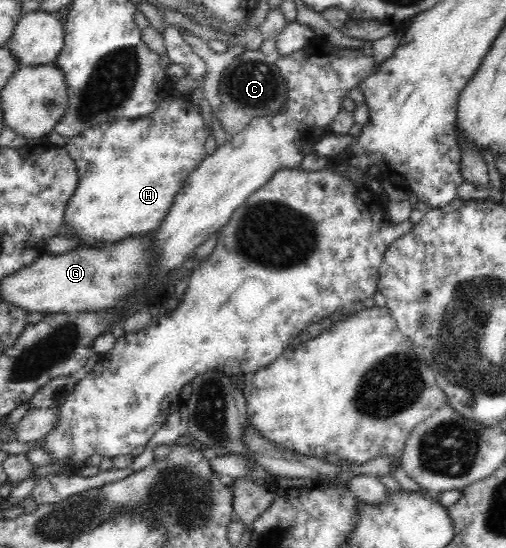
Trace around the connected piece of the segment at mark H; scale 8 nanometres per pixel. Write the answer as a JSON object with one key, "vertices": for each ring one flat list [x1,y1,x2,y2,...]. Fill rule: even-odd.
{"vertices":[[173,93,168,98,162,98,159,104,156,106,154,112,150,112,146,116,140,116,139,118,132,119,116,119,112,122,101,123,97,126,87,128,82,131,78,136,69,138,66,140,64,147,68,154,74,159,77,166,77,173,79,176,79,183,77,184,76,192,74,196,70,198,68,206,66,206,66,214,64,214,64,234,72,234,74,232,78,234,78,238,82,242,88,242,88,240,98,240,98,242,118,242,122,240,130,239,131,237,138,237,156,230,162,220,165,220,165,216,170,212,174,200,176,200,176,194,180,192,180,189,184,186,185,180,188,180,188,175,192,174,200,163,206,158,207,154,204,152,204,143,207,138,207,130,203,125,203,118,201,116,201,107,199,104,193,104,190,101,189,94]]}

